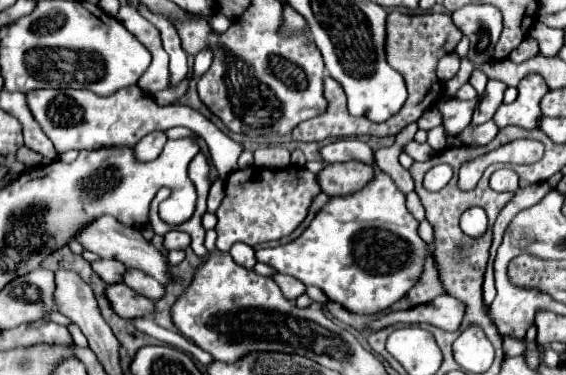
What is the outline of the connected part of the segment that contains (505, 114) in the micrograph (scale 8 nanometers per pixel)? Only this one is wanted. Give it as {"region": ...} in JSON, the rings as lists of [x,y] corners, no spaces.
{"region":[[[527,75],[517,85],[519,97],[511,105],[501,105],[493,117],[499,127],[519,125],[525,129],[537,129],[543,117],[541,99],[549,91],[539,75]]]}

